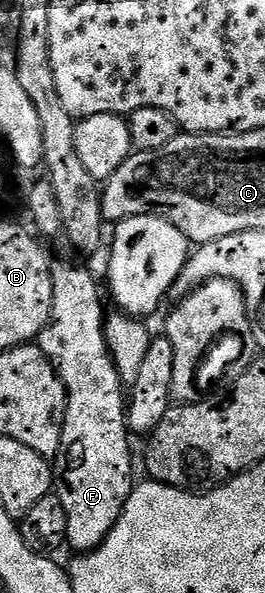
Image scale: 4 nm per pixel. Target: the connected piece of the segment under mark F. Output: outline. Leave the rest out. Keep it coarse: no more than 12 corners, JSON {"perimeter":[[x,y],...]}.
{"perimeter":[[53,262],[38,346],[68,394],[54,494],[67,546],[106,541],[134,486],[95,277]]}

